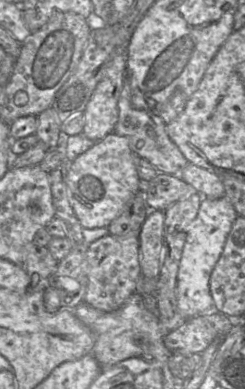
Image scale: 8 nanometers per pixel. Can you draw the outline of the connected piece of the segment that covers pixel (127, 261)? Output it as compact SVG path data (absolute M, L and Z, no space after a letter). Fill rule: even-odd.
M133 231L123 236L108 234L88 246L84 303L104 312L112 312L136 292L137 282L142 275L139 263L139 233L140 231Z

